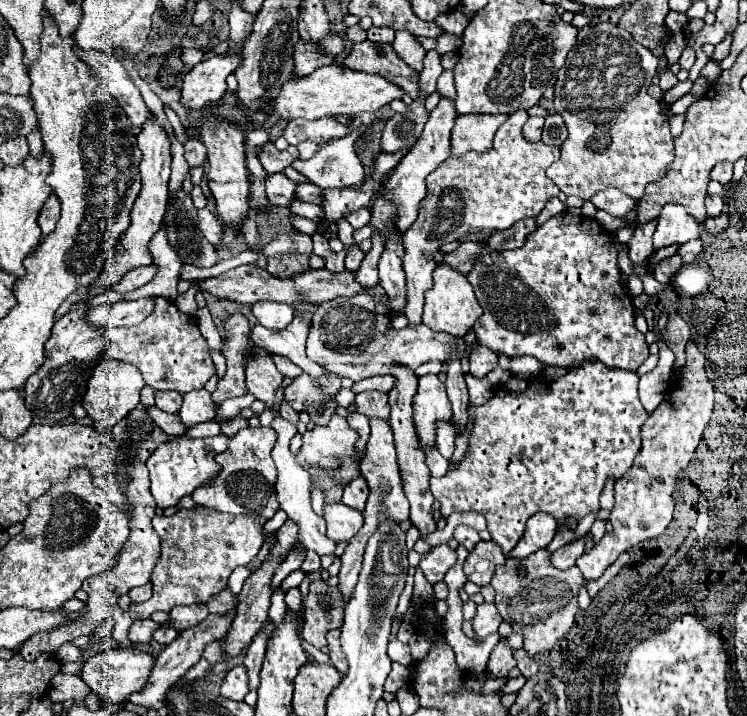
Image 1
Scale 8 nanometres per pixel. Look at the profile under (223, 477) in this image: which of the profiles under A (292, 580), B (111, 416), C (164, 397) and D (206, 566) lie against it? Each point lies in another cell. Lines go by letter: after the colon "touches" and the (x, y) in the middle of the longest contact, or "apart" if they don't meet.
A: apart
B: apart
C: apart
D: touches (232, 514)

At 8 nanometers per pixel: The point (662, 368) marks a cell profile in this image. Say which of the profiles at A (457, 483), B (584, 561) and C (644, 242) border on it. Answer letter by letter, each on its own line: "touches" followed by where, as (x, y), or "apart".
A: touches (639, 397)
B: touches (662, 400)
C: apart

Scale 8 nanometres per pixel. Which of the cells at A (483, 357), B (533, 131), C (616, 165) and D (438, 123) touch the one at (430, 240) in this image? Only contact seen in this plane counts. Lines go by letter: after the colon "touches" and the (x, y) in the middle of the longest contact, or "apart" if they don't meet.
A: apart
B: touches (524, 135)
C: touches (548, 167)
D: touches (425, 192)

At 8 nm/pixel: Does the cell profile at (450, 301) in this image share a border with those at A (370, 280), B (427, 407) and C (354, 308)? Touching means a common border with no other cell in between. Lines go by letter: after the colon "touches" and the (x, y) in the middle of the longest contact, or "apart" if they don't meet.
A: apart
B: apart
C: touches (441, 331)

